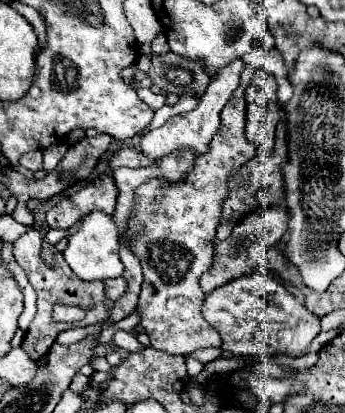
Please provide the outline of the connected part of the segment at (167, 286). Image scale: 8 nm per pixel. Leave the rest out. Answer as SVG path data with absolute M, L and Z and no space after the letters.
M242 70L240 86L234 90L232 98L224 106L220 118L220 130L214 134L208 152L198 156L196 168L192 174L188 174L186 182L174 186L174 188L160 188L160 182L152 180L146 182L140 190L136 190L136 210L130 218L130 230L136 234L130 246L136 250L142 270L144 270L144 282L142 282L142 292L138 300L138 310L142 312L142 326L146 334L152 340L152 346L156 350L168 352L168 354L180 354L188 356L194 350L200 348L210 348L210 346L220 346L220 334L216 332L214 326L208 326L208 322L202 316L204 308L204 298L206 294L200 288L200 276L210 270L212 266L212 238L216 232L216 226L220 222L222 214L222 204L228 196L228 180L240 170L240 166L256 156L256 148L246 140L244 136L244 126L246 126L246 96L244 90L252 80L250 70Z

